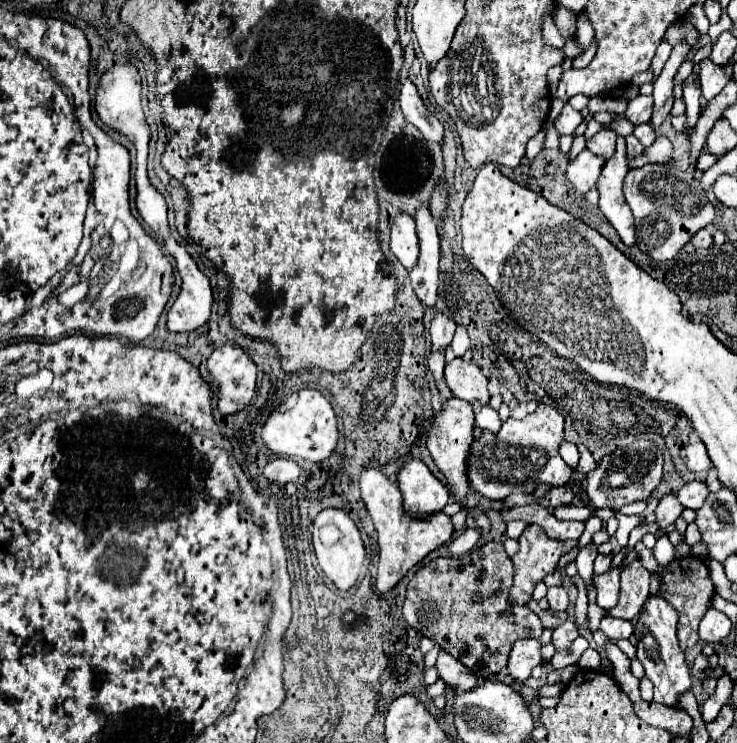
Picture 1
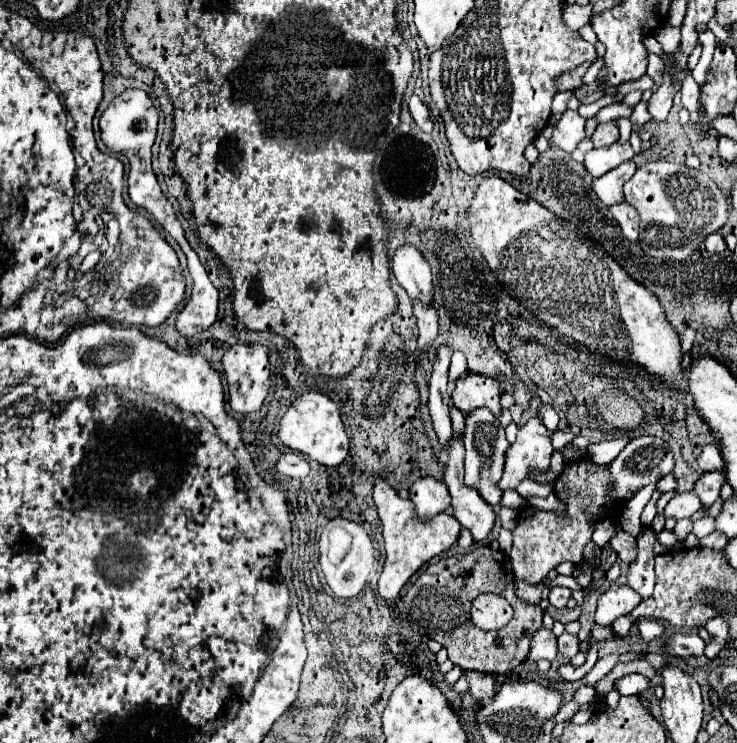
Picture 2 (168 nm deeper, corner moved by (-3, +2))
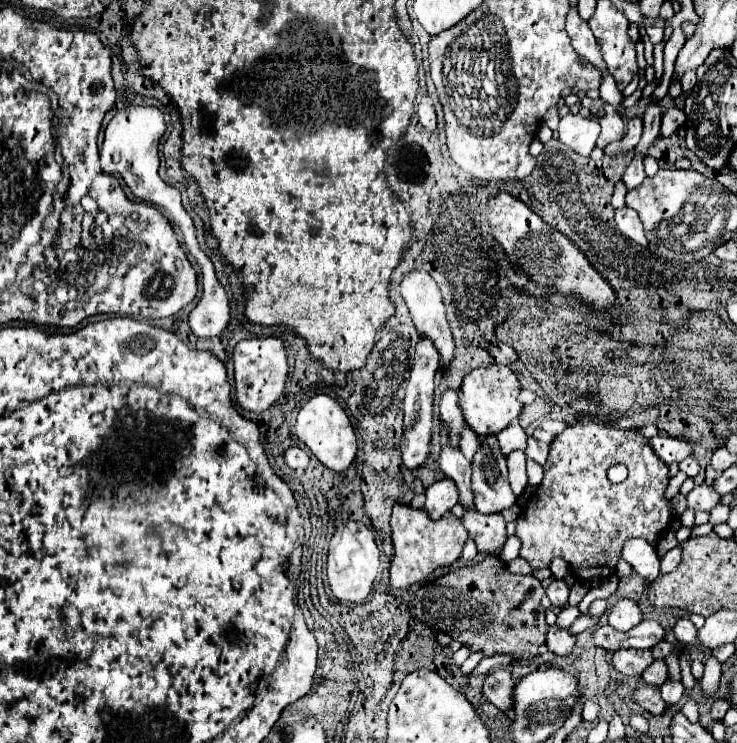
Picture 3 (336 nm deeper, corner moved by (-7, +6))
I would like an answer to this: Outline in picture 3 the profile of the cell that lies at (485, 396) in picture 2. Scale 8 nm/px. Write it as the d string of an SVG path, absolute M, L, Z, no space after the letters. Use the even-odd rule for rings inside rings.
M486 366L486 368L476 368L472 370L462 386L460 386L460 400L458 406L464 412L464 420L466 424L480 436L484 436L488 430L492 432L500 432L504 430L522 410L522 404L518 402L518 378L514 376L514 372L508 366Z

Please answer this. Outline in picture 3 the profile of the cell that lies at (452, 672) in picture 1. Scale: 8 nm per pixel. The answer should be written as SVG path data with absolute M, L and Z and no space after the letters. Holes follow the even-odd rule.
M508 670L490 672L484 680L484 698L488 702L492 702L498 710L510 710L514 686L516 686L516 682Z

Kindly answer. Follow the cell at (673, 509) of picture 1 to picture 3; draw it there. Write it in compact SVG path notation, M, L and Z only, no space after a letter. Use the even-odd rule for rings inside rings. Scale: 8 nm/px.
M694 486L690 490L690 494L686 496L686 504L690 510L698 512L698 510L712 510L716 504L720 502L720 494L716 494L710 486Z

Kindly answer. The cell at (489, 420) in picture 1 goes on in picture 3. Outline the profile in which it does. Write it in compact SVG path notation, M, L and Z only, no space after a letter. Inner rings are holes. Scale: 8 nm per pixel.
M496 434L480 438L480 448L472 460L472 492L474 504L482 514L494 514L516 504L516 496L508 484L506 456Z

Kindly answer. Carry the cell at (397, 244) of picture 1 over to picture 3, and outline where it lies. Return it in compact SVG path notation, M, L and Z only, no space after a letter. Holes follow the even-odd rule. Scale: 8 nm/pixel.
M410 270L408 274L404 274L404 278L400 282L400 290L402 290L402 298L406 300L406 306L412 314L418 334L424 334L434 340L434 344L440 352L440 368L446 372L450 368L450 362L454 360L454 340L452 340L452 332L450 332L450 326L446 320L442 294L440 294L436 282L432 280L432 276L426 270Z

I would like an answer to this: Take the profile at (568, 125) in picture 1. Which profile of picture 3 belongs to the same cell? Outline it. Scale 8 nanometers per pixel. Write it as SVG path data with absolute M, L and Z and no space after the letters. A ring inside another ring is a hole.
M566 114L558 126L560 142L576 150L580 156L590 156L600 134L600 124L596 118L582 118L580 114Z

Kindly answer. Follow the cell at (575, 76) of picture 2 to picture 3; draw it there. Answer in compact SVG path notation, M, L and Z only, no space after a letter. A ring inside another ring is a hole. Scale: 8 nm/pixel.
M608 103L604 104L604 110L606 110L606 114L600 118L602 132L600 132L598 142L596 142L598 148L604 148L606 144L610 144L614 140L620 140L624 136L624 132L626 132L624 120L620 118L620 114L616 114L614 108Z

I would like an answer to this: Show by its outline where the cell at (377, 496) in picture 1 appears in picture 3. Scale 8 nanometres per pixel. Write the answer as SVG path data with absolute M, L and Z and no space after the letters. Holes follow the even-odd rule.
M400 502L392 506L390 526L392 526L392 542L394 542L394 560L390 568L392 590L410 588L414 582L424 580L432 570L452 564L460 556L462 546L468 538L468 530L454 514L448 512L440 520L430 520L424 510Z

